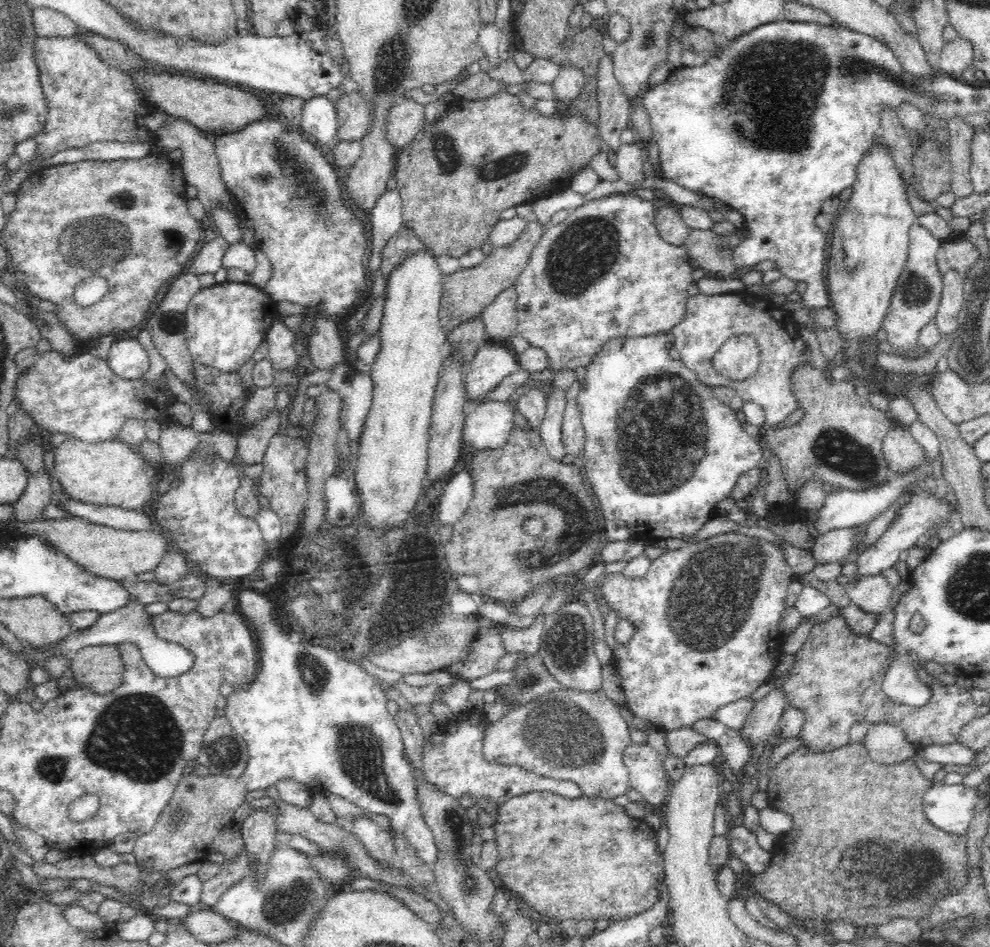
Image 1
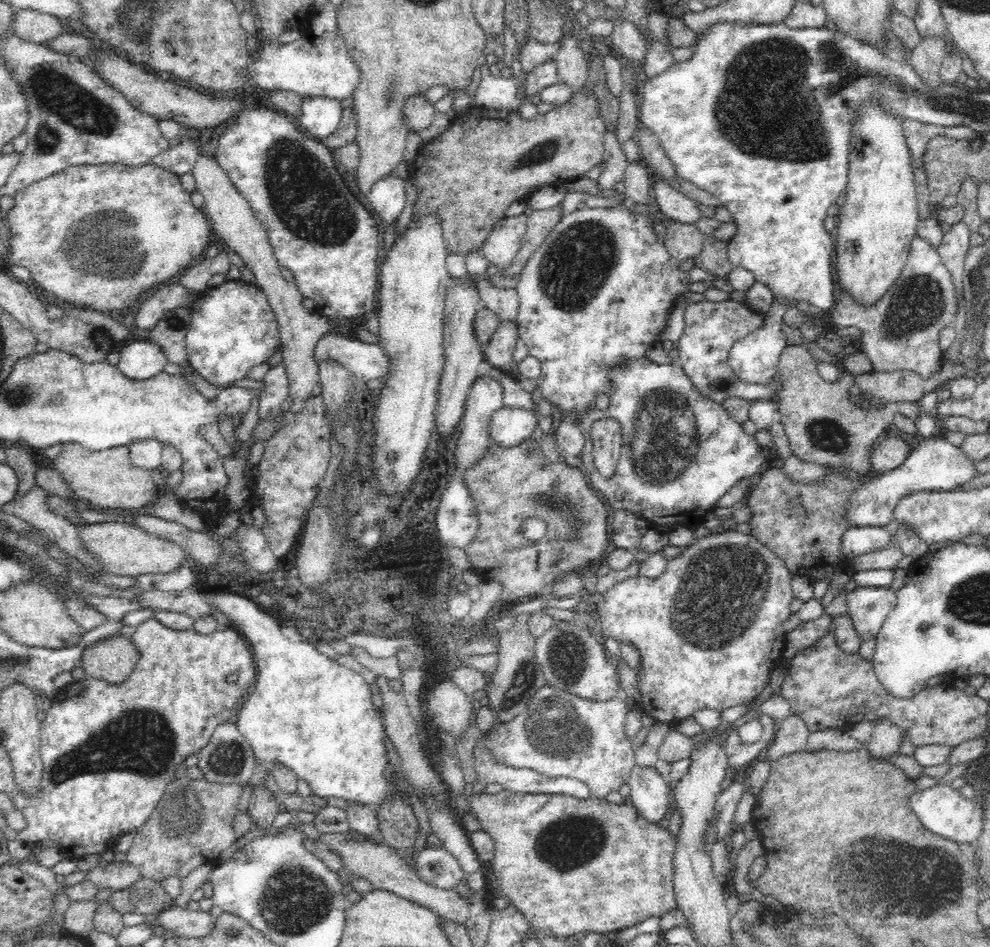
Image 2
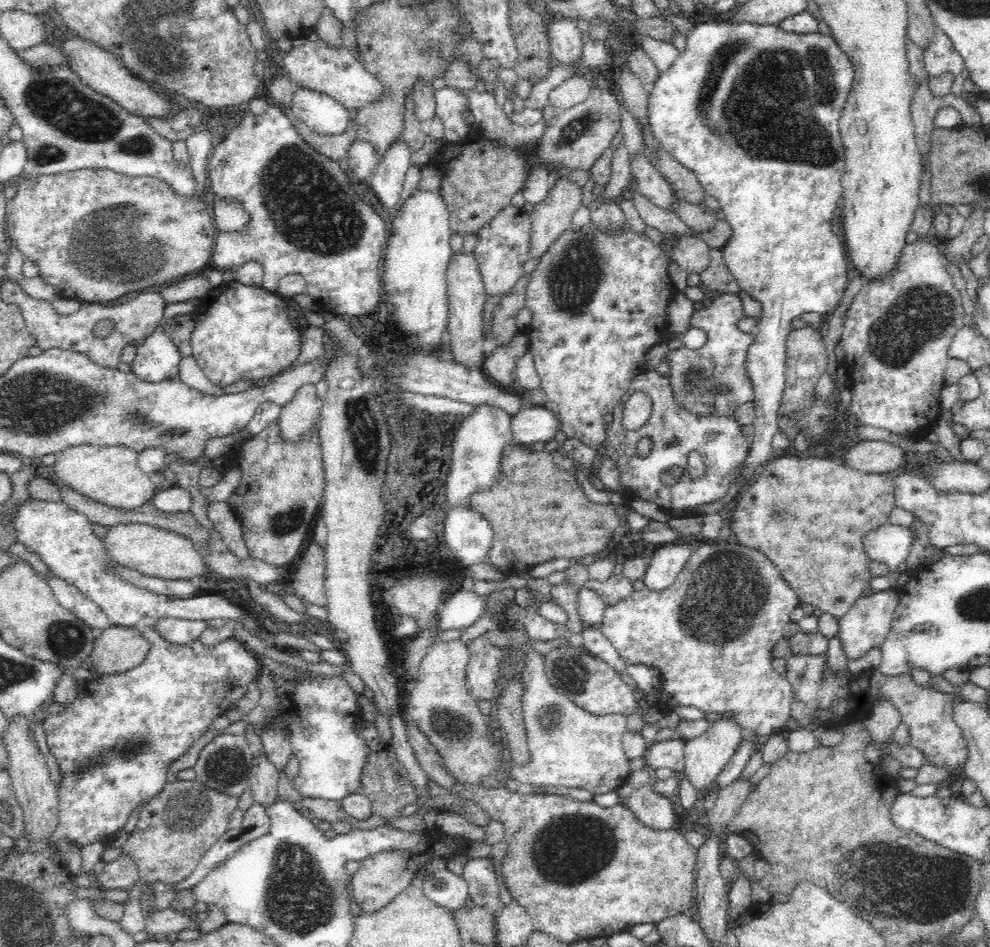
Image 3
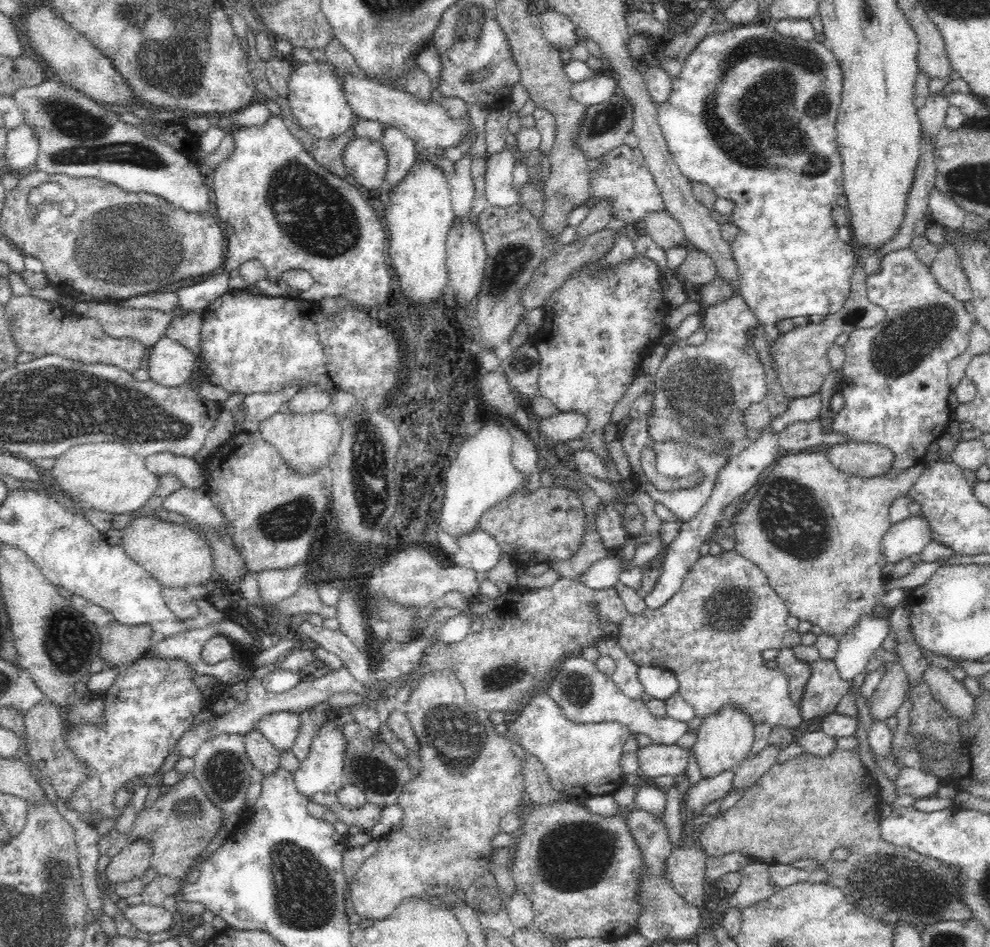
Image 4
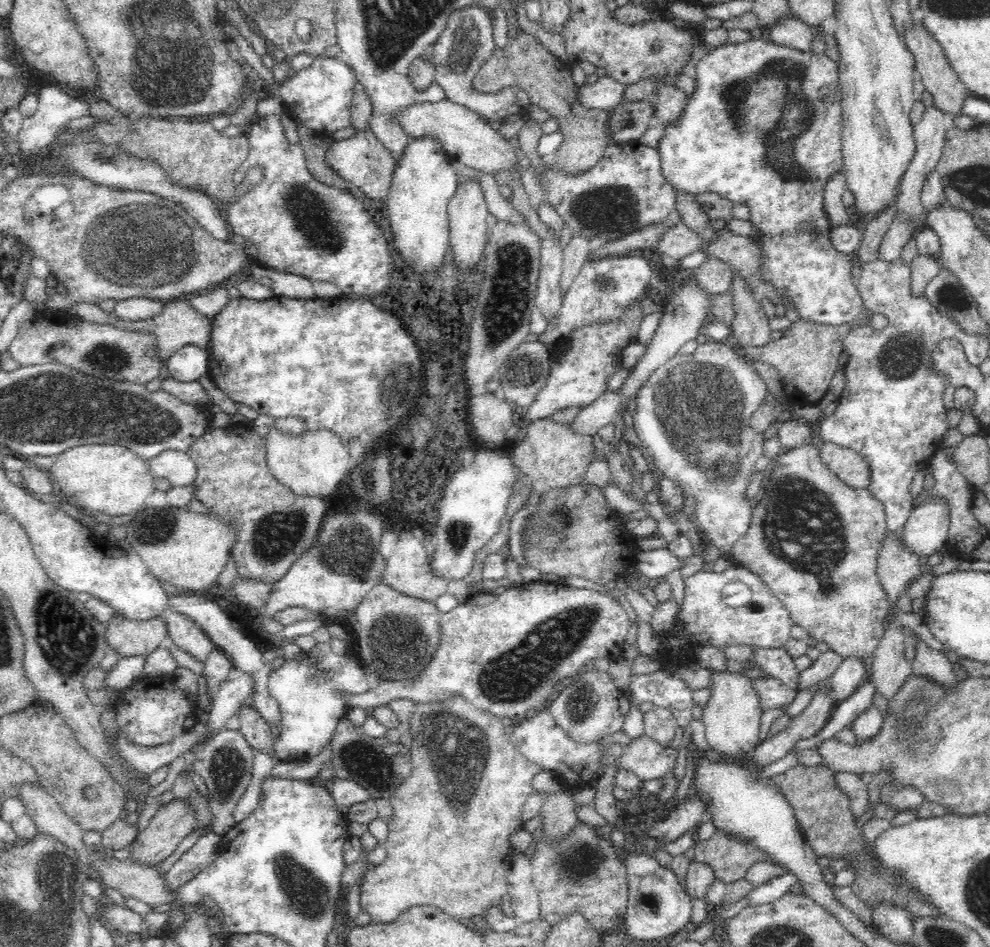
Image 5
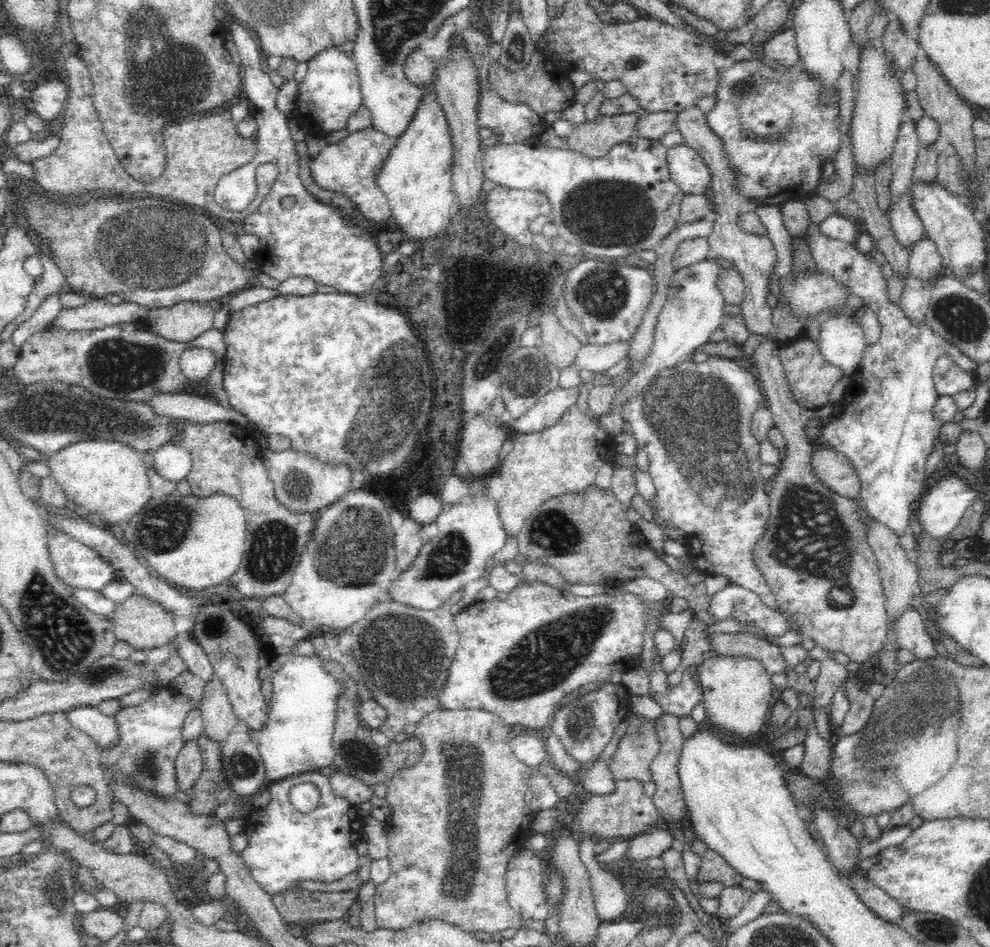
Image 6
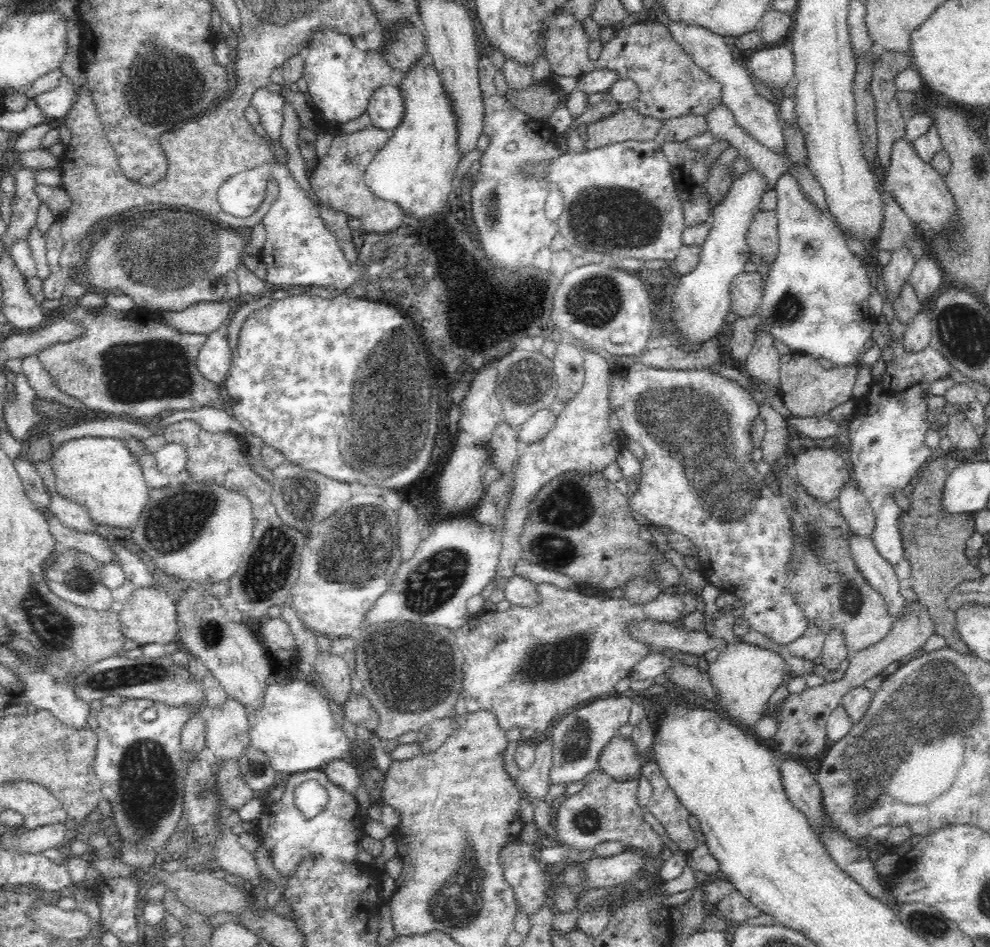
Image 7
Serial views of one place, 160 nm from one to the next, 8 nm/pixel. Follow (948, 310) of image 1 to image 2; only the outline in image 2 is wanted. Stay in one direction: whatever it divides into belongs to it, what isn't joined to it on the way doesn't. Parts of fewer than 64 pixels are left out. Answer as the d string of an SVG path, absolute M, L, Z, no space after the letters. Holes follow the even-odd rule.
M962 221L957 222L945 234L941 246L937 249L943 264L946 265L946 268L950 271L950 275L952 275L952 281L956 285L956 297L959 304L964 299L958 294L963 291L963 260L970 248L971 235L972 233L970 233L966 224Z

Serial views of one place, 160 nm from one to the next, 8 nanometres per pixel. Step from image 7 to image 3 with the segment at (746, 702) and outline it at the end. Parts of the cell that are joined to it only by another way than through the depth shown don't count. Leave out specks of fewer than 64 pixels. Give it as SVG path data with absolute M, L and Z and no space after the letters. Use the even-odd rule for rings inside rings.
M720 718L704 734L685 741L684 756L686 768L684 768L682 773L690 778L690 783L696 786L696 790L700 794L702 792L710 792L710 784L716 780L724 766L728 764L728 760L734 756L734 752L738 750L738 746L740 746L740 742L742 742L746 732L734 719Z

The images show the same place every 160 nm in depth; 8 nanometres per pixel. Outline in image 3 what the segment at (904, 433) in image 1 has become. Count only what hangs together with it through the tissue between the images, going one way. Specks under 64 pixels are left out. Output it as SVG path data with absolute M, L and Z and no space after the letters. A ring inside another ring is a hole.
M863 440L844 454L844 464L863 473L893 473L907 465L902 448L884 440Z

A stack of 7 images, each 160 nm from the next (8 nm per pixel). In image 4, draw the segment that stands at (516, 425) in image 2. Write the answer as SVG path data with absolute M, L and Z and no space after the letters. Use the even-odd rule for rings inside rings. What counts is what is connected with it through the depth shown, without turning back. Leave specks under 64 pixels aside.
M558 412L550 418L542 418L539 422L539 434L555 443L566 443L580 438L584 432L585 416L578 412Z

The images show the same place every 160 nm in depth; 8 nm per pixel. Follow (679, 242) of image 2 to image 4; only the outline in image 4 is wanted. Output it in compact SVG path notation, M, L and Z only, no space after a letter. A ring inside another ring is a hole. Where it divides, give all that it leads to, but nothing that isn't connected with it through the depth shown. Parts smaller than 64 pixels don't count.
M690 247L686 258L679 267L687 284L693 286L704 285L719 274L711 256L704 251Z

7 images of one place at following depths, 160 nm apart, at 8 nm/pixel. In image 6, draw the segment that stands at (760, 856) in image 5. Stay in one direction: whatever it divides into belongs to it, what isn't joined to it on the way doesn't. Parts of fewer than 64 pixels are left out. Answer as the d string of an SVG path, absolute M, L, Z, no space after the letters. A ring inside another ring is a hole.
M707 848L706 852L702 854L702 866L700 872L696 875L696 882L700 884L701 881L715 880L727 887L738 886L743 878L738 874L733 866L730 866L726 859L715 850Z

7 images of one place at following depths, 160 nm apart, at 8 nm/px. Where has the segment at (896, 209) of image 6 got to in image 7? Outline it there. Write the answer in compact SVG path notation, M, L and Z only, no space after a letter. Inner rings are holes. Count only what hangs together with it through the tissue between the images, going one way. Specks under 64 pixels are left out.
M897 249L891 254L891 260L886 266L880 268L880 275L884 278L886 290L888 292L888 302L894 304L898 294L909 280L912 268L914 268L915 258L908 249Z

